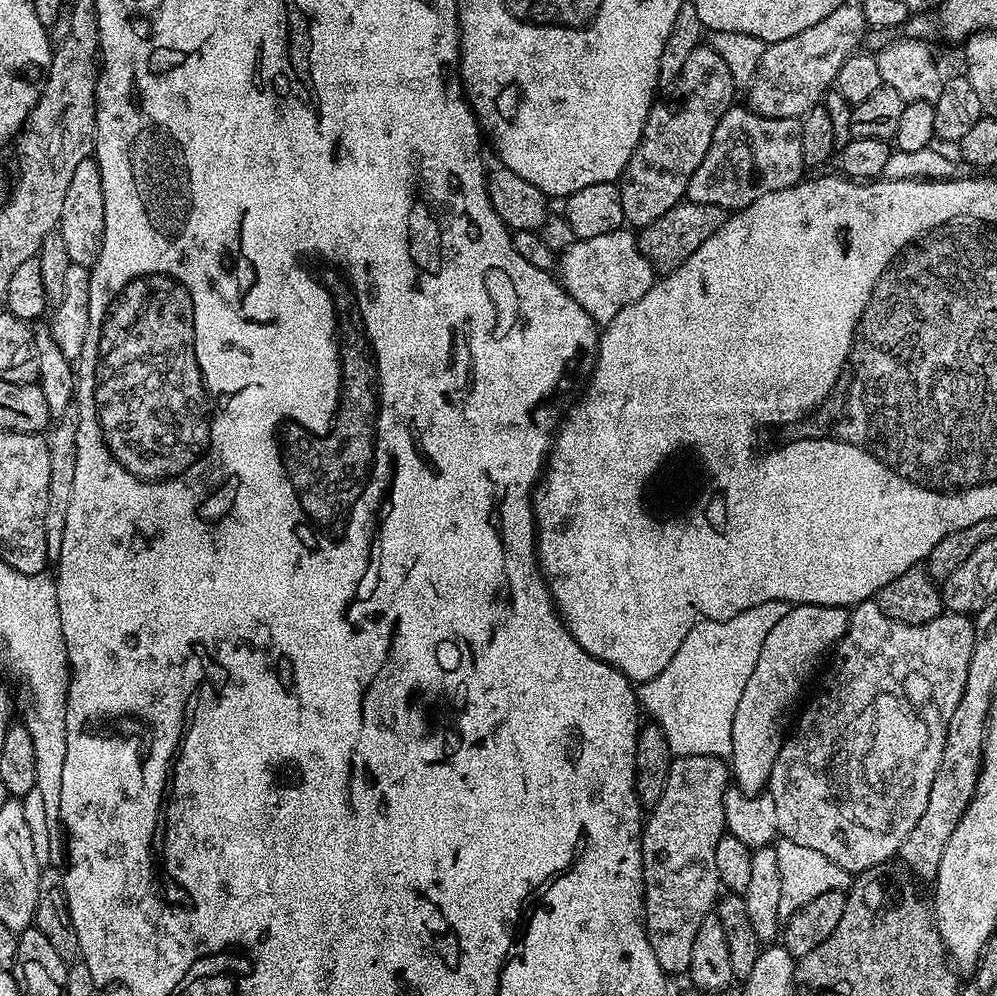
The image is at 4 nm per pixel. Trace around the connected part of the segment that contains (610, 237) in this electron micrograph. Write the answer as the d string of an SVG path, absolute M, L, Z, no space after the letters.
M622 226L610 234L598 234L598 238L585 240L573 239L571 243L564 253L559 253L558 279L568 296L574 298L574 302L578 302L578 306L582 306L582 310L586 310L586 314L590 314L598 326L607 326L618 314L618 310L626 310L626 306L638 302L638 298L642 298L642 294L652 288L654 269L652 263L640 253L640 242L635 231Z

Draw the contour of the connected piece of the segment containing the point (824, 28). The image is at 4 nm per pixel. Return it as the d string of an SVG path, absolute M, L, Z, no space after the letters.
M841 2L838 10L826 14L826 18L822 22L814 22L814 26L810 26L810 30L802 30L802 34L794 34L794 38L786 38L777 44L767 45L762 54L762 62L758 64L756 77L746 88L746 92L748 92L747 107L766 118L781 120L791 116L804 117L809 110L817 107L823 101L826 93L836 83L836 75L842 62L846 62L846 58L861 47L865 36L866 25L859 3Z

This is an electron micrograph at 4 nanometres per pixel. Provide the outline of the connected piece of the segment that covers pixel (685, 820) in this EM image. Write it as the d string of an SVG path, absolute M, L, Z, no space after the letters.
M678 756L670 766L670 774L666 778L666 790L662 790L662 798L651 805L649 814L642 824L640 841L642 842L642 866L644 867L644 929L650 942L650 950L654 950L654 958L658 958L658 966L672 978L683 977L690 966L690 950L694 950L694 934L698 934L698 926L702 926L702 918L706 918L715 909L722 885L718 878L718 866L714 866L714 850L718 842L726 834L724 827L724 792L730 786L730 768L718 756Z

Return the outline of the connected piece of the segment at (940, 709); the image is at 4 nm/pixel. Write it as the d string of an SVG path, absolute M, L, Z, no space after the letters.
M875 599L863 600L848 613L848 629L843 638L834 645L832 672L824 676L824 685L820 693L812 700L812 705L800 716L796 729L791 729L778 750L778 758L774 762L774 770L768 779L767 795L774 798L774 806L778 813L778 833L783 839L798 842L798 846L810 846L810 850L818 850L818 854L826 854L830 862L842 866L849 874L859 874L867 868L884 866L891 856L899 853L902 842L918 826L918 818L922 818L922 810L926 810L926 802L930 802L930 786L934 782L934 774L938 774L938 762L942 762L942 750L946 730L950 726L950 718L954 714L954 706L958 706L958 698L962 698L966 686L966 670L970 670L970 650L974 642L972 620L964 614L941 614L925 624L900 624L894 618L882 614Z

